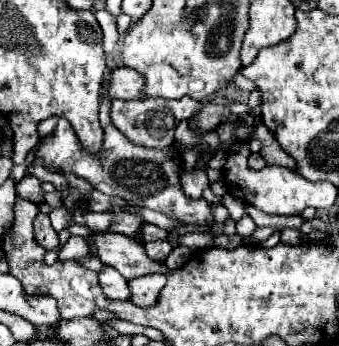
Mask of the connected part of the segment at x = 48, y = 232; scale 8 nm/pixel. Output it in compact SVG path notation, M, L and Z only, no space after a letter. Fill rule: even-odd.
M43 212L37 214L37 218L35 218L35 236L39 238L39 242L47 250L55 250L59 246L59 236L49 222L49 214L43 214Z

